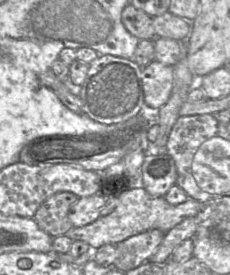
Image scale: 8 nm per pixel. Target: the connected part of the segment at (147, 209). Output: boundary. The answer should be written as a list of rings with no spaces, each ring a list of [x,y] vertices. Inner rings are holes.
[[[138,184],[118,196],[118,203],[110,214],[100,216],[94,222],[85,226],[72,227],[65,235],[73,241],[79,240],[88,243],[93,250],[103,245],[116,245],[129,237],[152,229],[158,229],[165,234],[183,220],[196,217],[200,211],[201,202],[195,199],[189,198],[181,204],[171,205],[164,197],[150,196]]]

